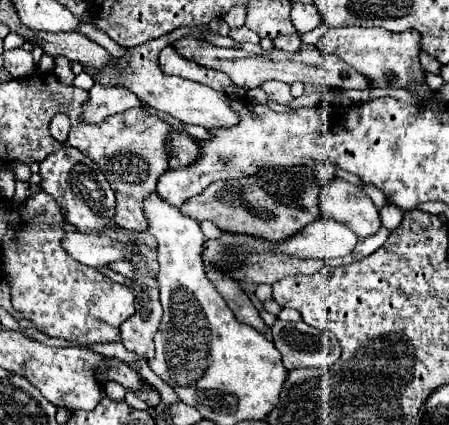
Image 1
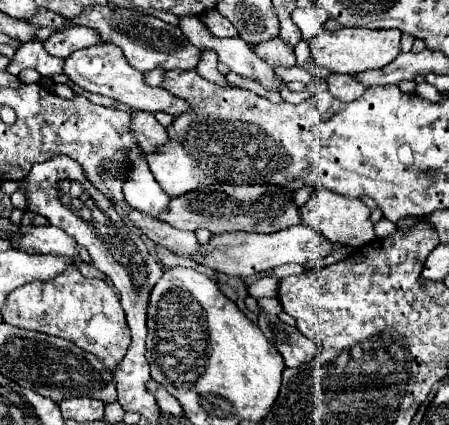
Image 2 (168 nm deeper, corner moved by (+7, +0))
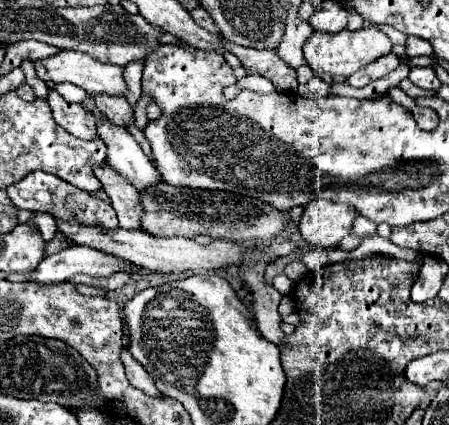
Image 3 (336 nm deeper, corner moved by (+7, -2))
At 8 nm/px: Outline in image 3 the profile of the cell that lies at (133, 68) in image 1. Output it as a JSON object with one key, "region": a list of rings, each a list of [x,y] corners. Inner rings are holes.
{"region":[[[62,50],[62,52],[54,54],[52,58],[36,60],[34,70],[36,70],[38,78],[44,82],[70,82],[70,84],[84,88],[88,94],[104,94],[106,92],[112,96],[126,96],[126,82],[122,76],[122,68],[112,66],[112,64],[100,64],[98,60],[90,58],[88,54]]]}

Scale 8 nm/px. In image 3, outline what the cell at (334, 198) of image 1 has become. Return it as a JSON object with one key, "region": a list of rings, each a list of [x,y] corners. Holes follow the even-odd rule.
{"region":[[[312,200],[300,220],[302,238],[314,248],[336,246],[344,236],[350,234],[352,222],[358,214],[350,210],[346,204],[328,202],[328,200]]]}

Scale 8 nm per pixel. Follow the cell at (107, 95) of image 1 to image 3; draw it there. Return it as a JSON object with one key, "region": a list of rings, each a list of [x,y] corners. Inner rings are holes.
{"region":[[[54,84],[54,90],[58,90],[58,94],[66,100],[66,102],[84,102],[88,98],[88,94],[74,84]]]}

